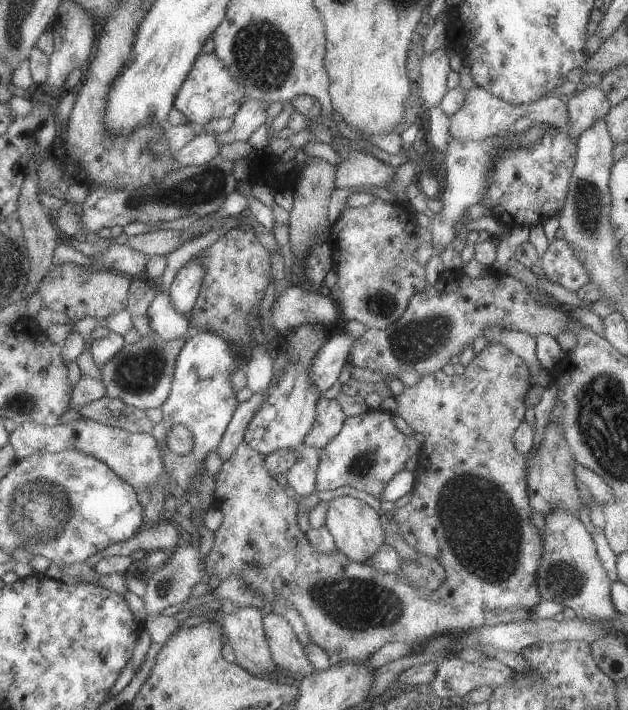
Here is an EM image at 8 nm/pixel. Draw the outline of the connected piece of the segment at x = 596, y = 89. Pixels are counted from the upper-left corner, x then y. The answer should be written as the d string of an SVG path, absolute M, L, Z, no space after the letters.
M588 85L581 92L569 96L566 104L567 128L565 132L571 140L577 140L579 134L587 129L595 120L603 118L610 108L599 85Z

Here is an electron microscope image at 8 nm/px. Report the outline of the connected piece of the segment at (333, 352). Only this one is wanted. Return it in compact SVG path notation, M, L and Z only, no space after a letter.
M347 332L333 334L317 351L309 368L309 380L322 395L337 380L341 367L348 365L351 346L355 338Z

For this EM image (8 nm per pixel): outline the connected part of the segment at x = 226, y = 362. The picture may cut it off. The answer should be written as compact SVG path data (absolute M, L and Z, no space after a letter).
M199 331L191 338L185 341L181 346L177 360L175 360L175 372L171 380L171 388L167 400L160 406L164 427L168 431L173 424L185 426L191 436L193 436L193 445L187 454L179 455L171 452L164 441L159 443L158 448L162 455L162 464L167 471L169 478L175 480L175 484L180 486L186 493L189 492L189 484L197 480L199 464L203 464L207 452L215 451L223 432L237 404L237 392L231 388L230 375L239 369L236 366L236 359L248 358L248 353L242 356L239 350L229 346L223 338L217 334L207 331Z

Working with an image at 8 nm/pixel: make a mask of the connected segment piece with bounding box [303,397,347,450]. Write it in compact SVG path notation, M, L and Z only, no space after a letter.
M322 397L317 399L314 412L313 426L303 437L303 444L321 450L331 438L337 436L347 416L341 411L337 400Z

